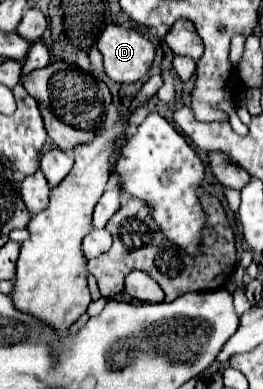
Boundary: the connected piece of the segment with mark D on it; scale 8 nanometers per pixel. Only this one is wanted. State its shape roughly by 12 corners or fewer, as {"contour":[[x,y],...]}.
{"contour":[[110,23],[96,39],[106,75],[136,83],[156,47],[138,29]]}

